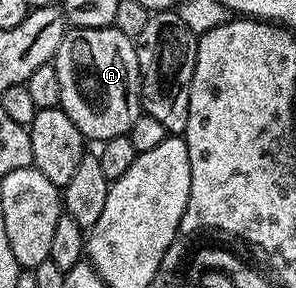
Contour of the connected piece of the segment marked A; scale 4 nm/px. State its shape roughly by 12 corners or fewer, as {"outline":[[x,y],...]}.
{"outline":[[63,33],[59,107],[88,141],[141,114],[134,39]]}

